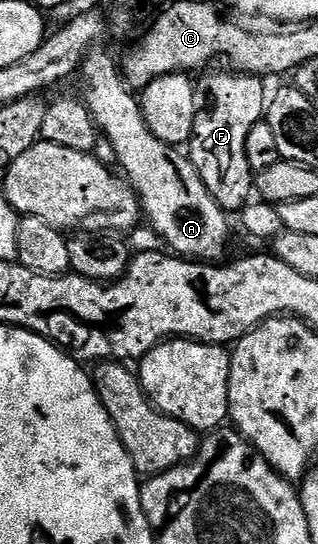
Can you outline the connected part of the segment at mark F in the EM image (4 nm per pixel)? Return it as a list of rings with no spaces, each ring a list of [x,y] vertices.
[[[224,70],[209,86],[212,109],[197,111],[192,139],[190,159],[206,190],[218,202],[218,206],[229,214],[239,213],[248,207],[254,196],[254,173],[246,158],[246,137],[256,124],[266,116],[265,81],[259,76],[249,76],[235,70]]]

